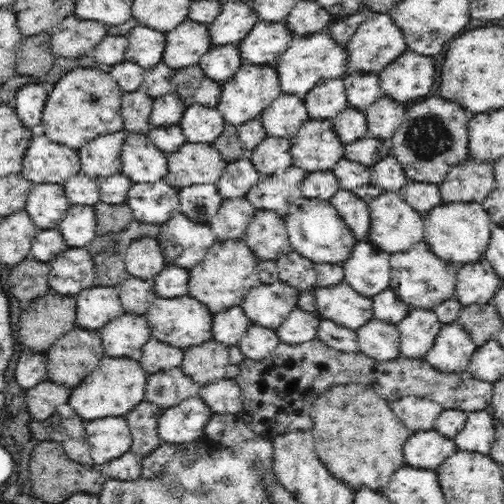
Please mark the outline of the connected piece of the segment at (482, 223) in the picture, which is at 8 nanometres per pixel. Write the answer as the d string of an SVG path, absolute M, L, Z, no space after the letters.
M458 201L440 204L424 218L422 238L439 259L444 259L459 269L462 265L484 258L490 240L488 216L480 203Z

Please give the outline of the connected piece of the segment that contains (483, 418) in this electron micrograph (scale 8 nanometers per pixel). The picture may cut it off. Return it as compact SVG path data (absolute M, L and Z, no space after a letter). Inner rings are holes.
M484 409L467 413L464 428L454 439L459 450L488 455L494 435L494 416Z

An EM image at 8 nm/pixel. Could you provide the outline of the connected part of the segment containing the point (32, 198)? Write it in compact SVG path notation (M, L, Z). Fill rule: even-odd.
M34 184L26 201L26 213L37 230L58 227L72 204L65 195L63 185Z

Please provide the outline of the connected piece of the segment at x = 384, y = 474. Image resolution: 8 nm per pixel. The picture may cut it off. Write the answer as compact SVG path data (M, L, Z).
M359 382L334 384L332 388L322 392L314 400L310 417L313 422L312 432L315 447L322 464L325 464L336 478L350 484L349 487L355 491L358 488L370 488L374 492L382 490L382 493L385 494L388 480L392 478L392 474L405 465L402 446L412 435L402 420L394 414L387 400L384 400L367 384Z

